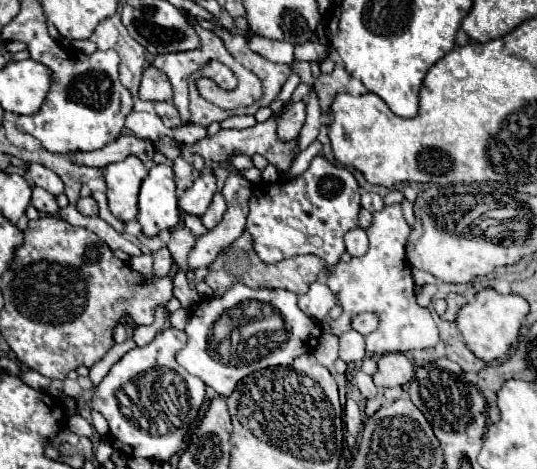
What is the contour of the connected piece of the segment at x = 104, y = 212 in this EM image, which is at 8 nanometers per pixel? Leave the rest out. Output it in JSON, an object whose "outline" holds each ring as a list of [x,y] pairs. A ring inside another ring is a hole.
{"outline":[[[93,193],[93,197],[97,199],[97,203],[99,203],[99,216],[109,223],[115,231],[119,231],[119,233],[123,233],[123,227],[125,227],[125,223],[123,221],[119,221],[113,213],[111,213],[106,195],[103,193]]]}

